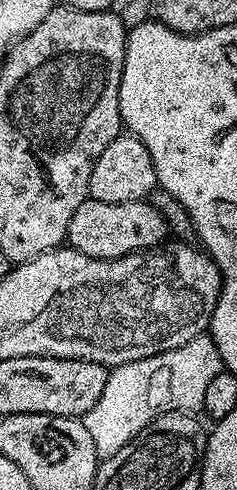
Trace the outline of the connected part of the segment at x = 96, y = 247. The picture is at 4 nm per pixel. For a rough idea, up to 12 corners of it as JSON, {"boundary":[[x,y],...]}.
{"boundary":[[148,200],[79,203],[67,245],[114,261],[166,240]]}

